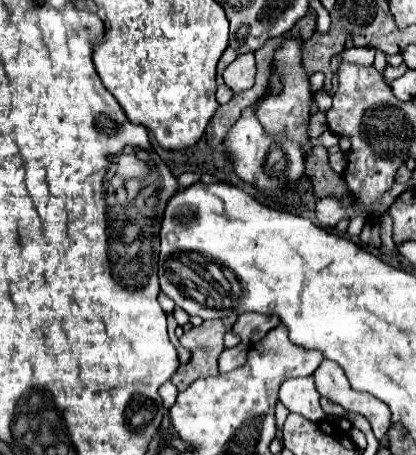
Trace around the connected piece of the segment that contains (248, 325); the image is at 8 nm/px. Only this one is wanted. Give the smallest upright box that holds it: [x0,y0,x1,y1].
[233,314,279,342]

